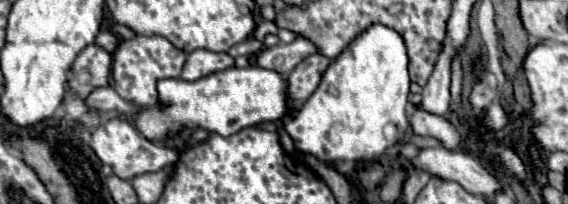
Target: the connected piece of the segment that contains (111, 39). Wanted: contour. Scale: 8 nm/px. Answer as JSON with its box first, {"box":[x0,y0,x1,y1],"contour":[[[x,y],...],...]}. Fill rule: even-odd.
{"box":[95,31,119,53],"contour":[[[101,31],[101,33],[97,35],[95,43],[97,43],[97,45],[103,45],[103,49],[107,49],[109,53],[113,53],[113,51],[117,49],[117,45],[119,45],[119,37],[117,37],[115,33],[111,33],[111,31]]]}

